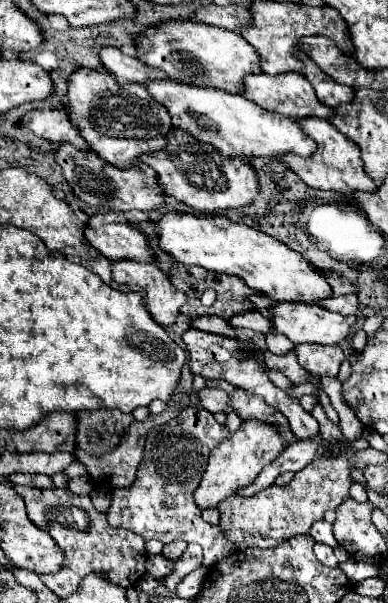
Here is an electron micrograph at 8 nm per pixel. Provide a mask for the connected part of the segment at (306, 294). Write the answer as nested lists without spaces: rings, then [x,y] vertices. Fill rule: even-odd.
[[[170,212],[156,224],[158,244],[182,264],[202,266],[212,272],[240,276],[252,290],[280,302],[316,302],[330,296],[330,284],[308,260],[280,240],[246,224],[232,222],[222,214],[178,214]]]

